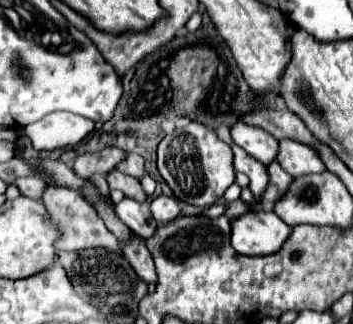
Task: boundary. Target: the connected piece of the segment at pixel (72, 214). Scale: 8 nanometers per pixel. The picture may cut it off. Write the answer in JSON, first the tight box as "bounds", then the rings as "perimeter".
{"bounds":[40,187,122,255],"perimeter":[[[48,187],[48,191],[44,193],[44,197],[40,201],[46,205],[46,209],[50,209],[50,215],[54,217],[54,221],[58,221],[58,225],[62,229],[62,241],[58,241],[60,251],[82,251],[82,249],[102,247],[102,249],[110,249],[110,251],[122,255],[118,239],[106,229],[104,221],[96,213],[96,209],[90,207],[88,201],[82,195],[78,195],[76,191]]]}

